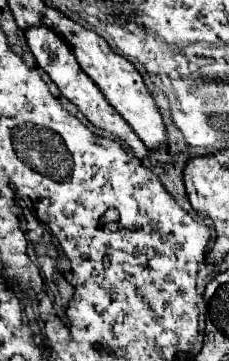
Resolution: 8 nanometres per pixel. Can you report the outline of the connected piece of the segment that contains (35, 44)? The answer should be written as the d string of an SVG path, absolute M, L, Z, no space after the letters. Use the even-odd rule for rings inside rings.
M32 26L28 28L26 32L26 40L28 40L28 46L30 46L30 52L34 54L38 66L52 78L52 82L60 88L62 96L68 98L72 104L76 104L76 108L100 130L106 130L114 136L118 136L132 152L136 158L144 158L148 154L146 146L142 144L142 140L134 134L134 130L128 126L128 122L106 102L106 98L102 96L100 88L84 74L84 70L78 66L76 58L70 54L70 48L64 44L64 40L60 40L60 36L56 36L56 32L50 32L48 28L44 26Z

